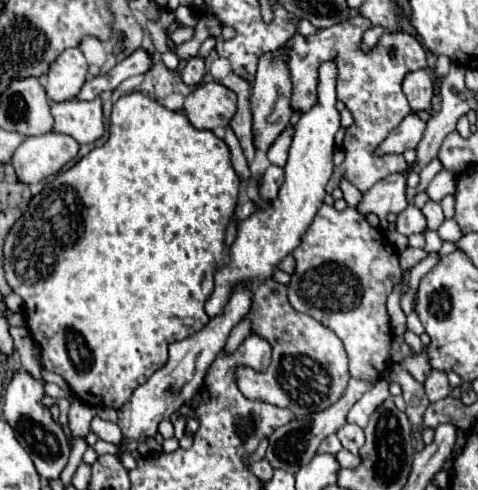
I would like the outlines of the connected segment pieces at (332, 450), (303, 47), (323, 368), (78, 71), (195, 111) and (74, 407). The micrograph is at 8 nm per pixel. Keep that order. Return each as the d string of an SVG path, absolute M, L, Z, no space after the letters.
M329 434L323 442L321 442L321 446L319 446L319 452L329 452L329 454L337 454L339 450L341 450L343 446L341 446L341 442L339 442L339 438L337 438L337 434Z
M355 16L347 22L335 24L331 28L323 28L321 32L313 36L299 36L295 34L287 46L291 46L289 54L289 70L291 70L291 80L293 80L293 96L291 96L291 106L307 112L315 104L315 86L317 86L317 68L325 60L335 60L339 68L337 76L337 98L345 102L349 112L355 118L355 124L347 128L345 142L343 142L343 152L345 152L345 162L335 168L331 182L327 184L327 192L331 194L339 186L339 176L345 174L347 180L359 188L361 192L367 192L375 182L383 180L385 176L407 170L407 162L401 154L387 154L387 156L373 156L373 150L377 144L395 128L399 122L411 114L411 108L407 104L407 98L401 90L401 82L407 72L425 68L427 52L419 44L419 40L407 32L385 32L383 38L379 40L377 48L373 48L369 54L363 54L359 50L359 42L363 32L371 26L367 18Z
M273 278L259 282L253 292L253 304L247 314L253 320L251 332L261 334L273 346L273 360L265 372L251 368L237 370L239 390L247 398L257 398L275 406L289 408L297 418L329 408L343 396L349 382L347 352L343 342L321 322L307 314L299 314L287 300L287 288Z
M69 48L51 64L47 72L47 96L53 102L65 102L79 94L87 76L87 62L79 48Z
M219 82L199 84L185 98L183 112L189 122L199 130L227 126L237 112L237 96Z
M73 400L69 408L69 428L71 428L72 436L84 439L90 432L90 423L95 415L95 407L87 406L81 400Z

